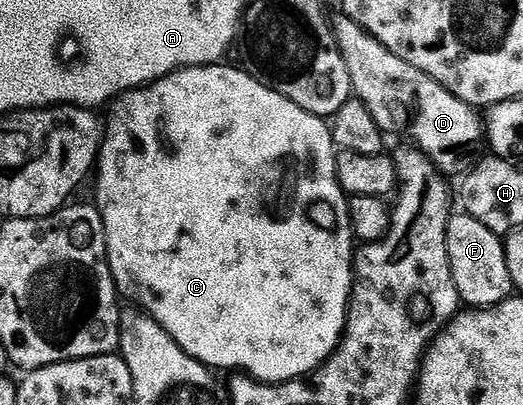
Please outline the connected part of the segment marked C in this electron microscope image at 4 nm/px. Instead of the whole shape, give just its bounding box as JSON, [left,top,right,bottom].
[95,66,355,383]

